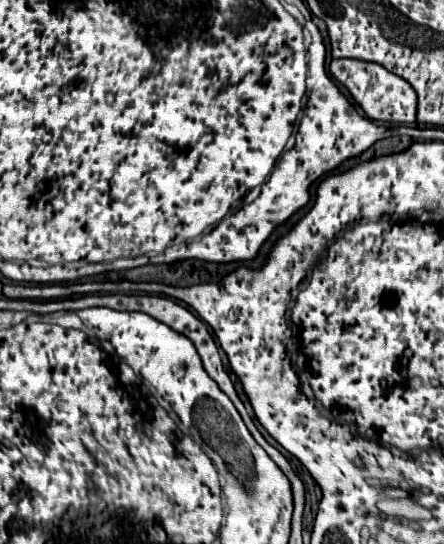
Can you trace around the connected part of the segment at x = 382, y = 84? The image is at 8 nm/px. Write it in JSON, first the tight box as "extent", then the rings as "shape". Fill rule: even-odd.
{"extent":[332,60,416,124],"shape":[[[332,60],[332,76],[348,88],[352,98],[362,106],[366,116],[376,122],[394,122],[394,124],[414,124],[416,122],[416,90],[402,80],[400,76],[388,72],[384,66],[364,60]]]}

